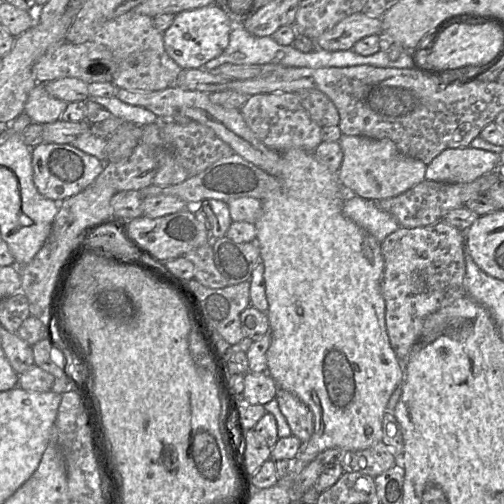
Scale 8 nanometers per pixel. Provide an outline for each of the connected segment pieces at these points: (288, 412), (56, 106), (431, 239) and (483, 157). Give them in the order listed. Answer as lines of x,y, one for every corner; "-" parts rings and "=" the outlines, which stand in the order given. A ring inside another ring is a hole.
278,389
275,399
293,436
307,442
314,431
314,416
310,408
298,397
284,389
=
37,83
29,93
24,112
32,122
47,124
60,119
67,107
67,102
50,95
44,83
=
444,221
416,228
399,227
381,243
384,271
381,292
385,300
385,322
390,345
405,363
418,341
427,316
464,297
464,232
=
472,147
442,151
428,165
425,179
444,183
470,183
497,170
500,154

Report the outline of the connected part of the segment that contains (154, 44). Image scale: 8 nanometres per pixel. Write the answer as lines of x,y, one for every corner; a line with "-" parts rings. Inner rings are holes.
130,10
114,19
104,22
95,32
93,42
107,47
114,55
117,69
112,83
126,90
163,90
176,86
182,68
167,54
163,33
153,25
153,18

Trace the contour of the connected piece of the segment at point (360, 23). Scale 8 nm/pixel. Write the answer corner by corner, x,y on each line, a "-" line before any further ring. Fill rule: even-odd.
356,12
322,33
315,42
326,51
350,50
360,39
373,34
380,35
381,32
381,17

